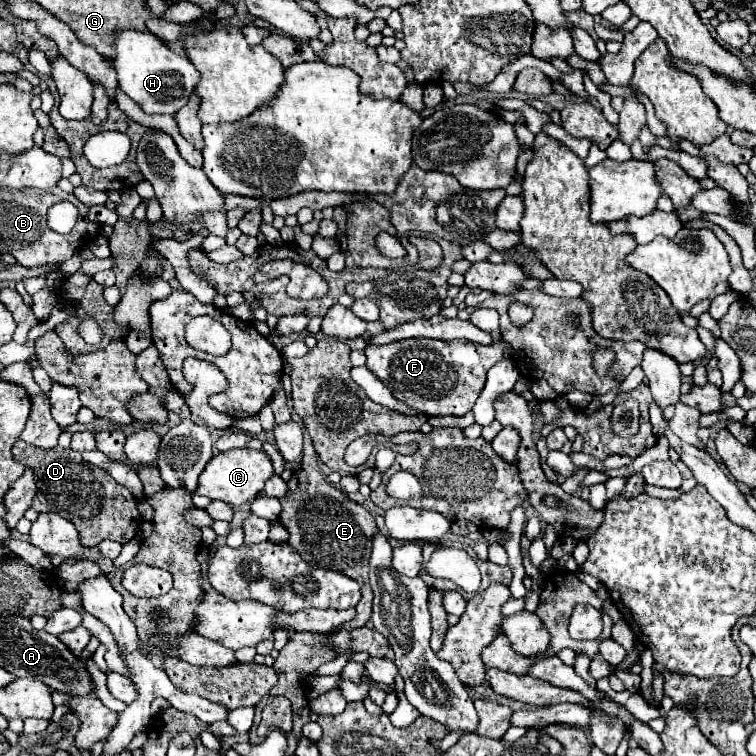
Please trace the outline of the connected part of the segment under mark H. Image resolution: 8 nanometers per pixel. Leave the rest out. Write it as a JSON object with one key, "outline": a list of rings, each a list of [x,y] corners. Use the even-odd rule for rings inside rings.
{"outline":[[[125,29],[123,33],[115,33],[113,65],[117,71],[119,89],[129,95],[147,115],[175,115],[189,101],[199,81],[199,71],[191,65],[191,61],[173,53],[157,35],[149,31]]]}

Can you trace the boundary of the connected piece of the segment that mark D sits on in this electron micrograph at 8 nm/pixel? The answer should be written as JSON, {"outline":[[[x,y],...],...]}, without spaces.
{"outline":[[[17,441],[13,445],[13,459],[17,459],[21,465],[33,471],[37,493],[33,497],[31,507],[37,513],[51,511],[73,521],[75,529],[81,535],[83,545],[95,547],[105,539],[111,539],[123,545],[137,535],[143,523],[137,509],[137,499],[131,495],[127,487],[119,485],[105,469],[83,461],[81,453],[75,453],[73,449],[61,449],[61,447],[45,451],[45,449],[23,445],[23,441]]]}

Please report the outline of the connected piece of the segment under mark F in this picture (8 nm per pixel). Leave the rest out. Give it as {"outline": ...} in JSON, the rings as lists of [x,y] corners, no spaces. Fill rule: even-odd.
{"outline":[[[403,339],[389,345],[367,345],[367,369],[377,375],[395,399],[425,415],[465,415],[485,387],[485,373],[501,359],[511,357],[503,341],[487,347],[467,341]]]}

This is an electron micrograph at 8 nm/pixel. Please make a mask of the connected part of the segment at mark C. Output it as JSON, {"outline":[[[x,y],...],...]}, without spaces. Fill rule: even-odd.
{"outline":[[[231,449],[225,453],[215,455],[203,469],[197,485],[197,493],[205,495],[213,501],[223,501],[231,507],[243,505],[263,489],[265,481],[273,475],[273,463],[263,451],[253,451],[253,449]]]}

